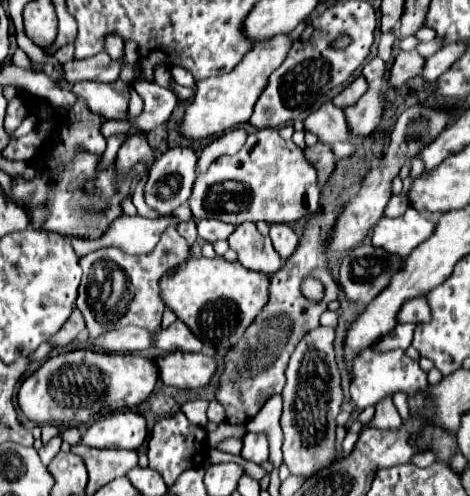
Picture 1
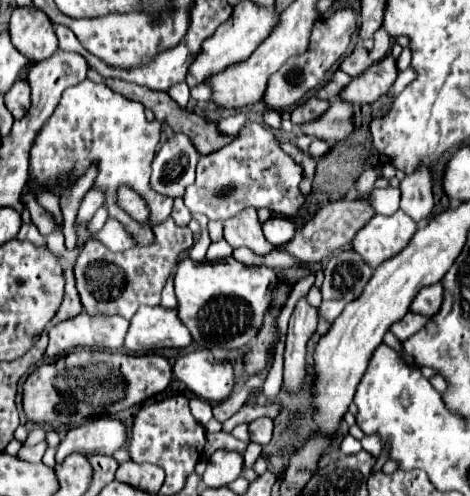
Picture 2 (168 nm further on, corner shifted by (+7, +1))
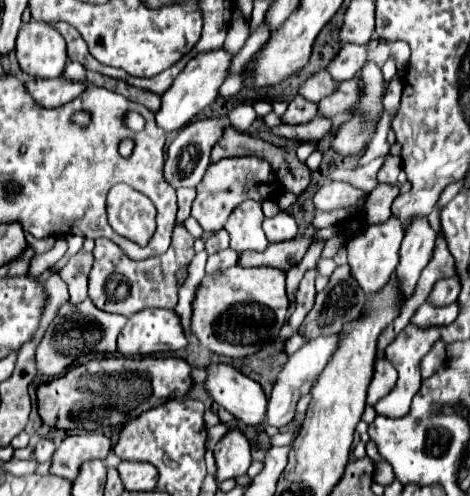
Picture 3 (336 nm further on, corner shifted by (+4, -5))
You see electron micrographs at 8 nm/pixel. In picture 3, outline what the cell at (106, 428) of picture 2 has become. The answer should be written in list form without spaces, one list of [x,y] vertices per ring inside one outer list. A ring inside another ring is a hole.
[[[84,432],[84,434],[70,436],[54,452],[50,474],[68,478],[68,480],[76,480],[80,466],[86,460],[106,458],[110,450],[112,450],[112,442],[104,434]]]

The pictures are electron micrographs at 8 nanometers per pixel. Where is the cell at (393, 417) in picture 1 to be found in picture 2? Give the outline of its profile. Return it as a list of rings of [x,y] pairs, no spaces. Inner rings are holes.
[[[365,434],[361,438],[361,444],[363,444],[363,450],[367,450],[369,454],[373,454],[375,458],[379,458],[381,454],[381,436],[379,434]]]

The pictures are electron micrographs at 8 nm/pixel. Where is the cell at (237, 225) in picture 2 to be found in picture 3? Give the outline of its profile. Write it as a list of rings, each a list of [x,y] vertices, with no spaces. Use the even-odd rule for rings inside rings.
[[[244,200],[236,206],[226,222],[226,232],[230,234],[230,248],[236,252],[244,250],[264,250],[268,246],[266,234],[262,230],[262,204],[256,200]]]

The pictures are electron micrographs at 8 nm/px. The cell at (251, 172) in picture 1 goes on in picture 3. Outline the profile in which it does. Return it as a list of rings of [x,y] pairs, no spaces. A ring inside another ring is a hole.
[[[244,156],[244,158],[224,158],[216,164],[208,166],[208,172],[204,174],[202,182],[198,184],[198,194],[192,204],[192,216],[200,222],[200,226],[206,232],[218,232],[224,228],[230,212],[236,208],[236,204],[252,198],[252,200],[264,200],[266,196],[276,196],[280,192],[280,182],[276,180],[276,174],[272,168],[268,168],[266,160],[256,156]]]

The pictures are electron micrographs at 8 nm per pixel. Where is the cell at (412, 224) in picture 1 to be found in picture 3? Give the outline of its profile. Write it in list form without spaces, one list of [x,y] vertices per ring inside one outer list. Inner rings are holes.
[[[390,218],[384,224],[364,226],[364,230],[358,234],[358,238],[354,236],[346,244],[348,264],[350,264],[350,270],[352,270],[352,276],[358,282],[358,286],[364,290],[364,294],[380,292],[388,284],[392,272],[396,270],[396,260],[400,260],[398,250],[400,250],[402,238],[404,238],[404,230],[400,228],[400,220]]]

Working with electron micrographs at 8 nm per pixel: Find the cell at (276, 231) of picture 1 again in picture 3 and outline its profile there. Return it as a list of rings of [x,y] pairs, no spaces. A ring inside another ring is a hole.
[[[278,212],[272,218],[264,218],[264,232],[268,242],[284,242],[298,234],[298,226],[288,212]]]

